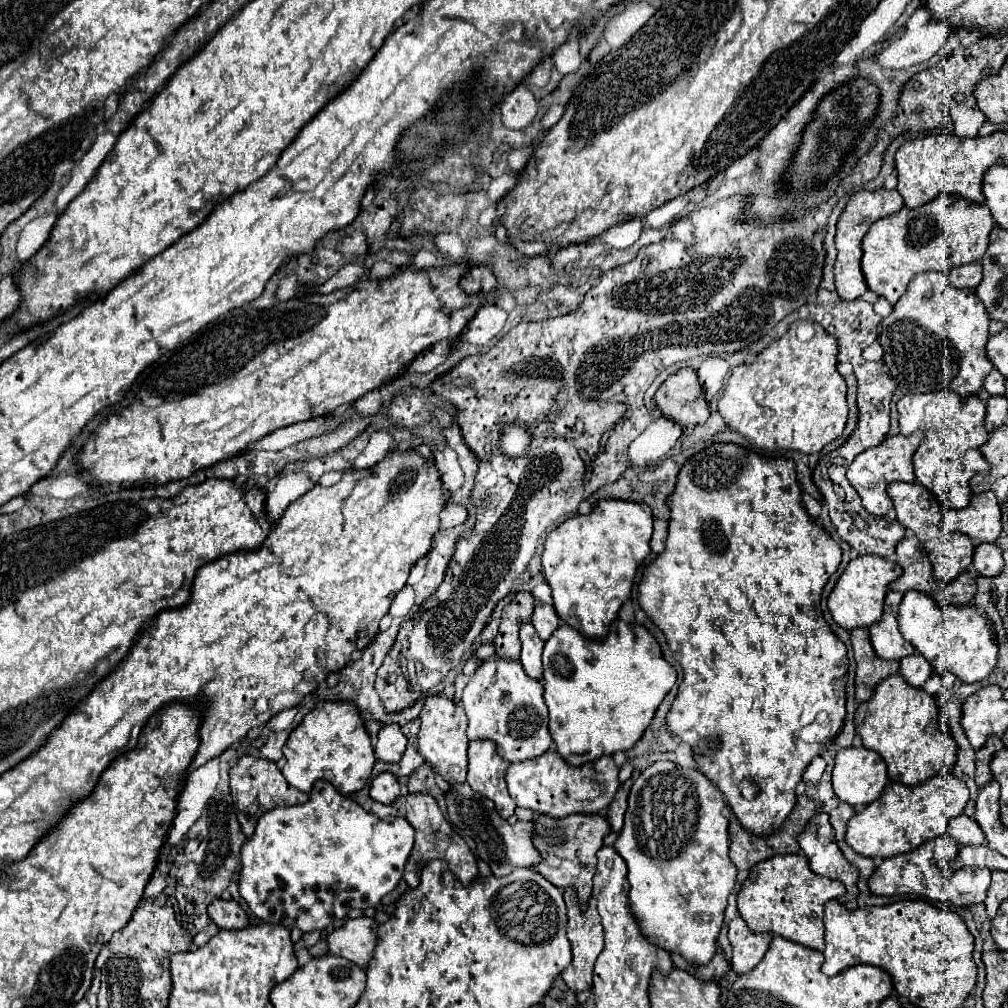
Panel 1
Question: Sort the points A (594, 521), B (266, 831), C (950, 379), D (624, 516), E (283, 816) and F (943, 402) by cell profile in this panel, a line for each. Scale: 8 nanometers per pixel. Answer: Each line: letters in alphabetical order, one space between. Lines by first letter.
A D
B E
C
F

